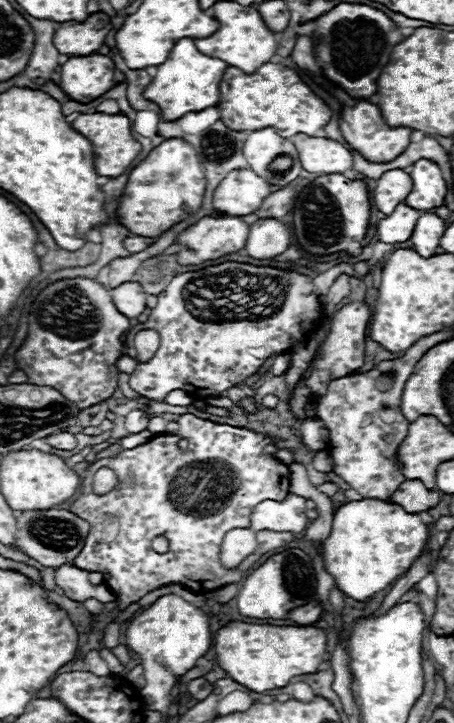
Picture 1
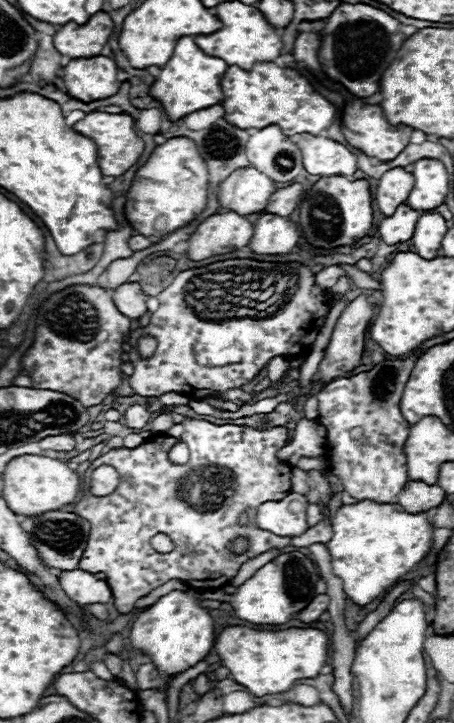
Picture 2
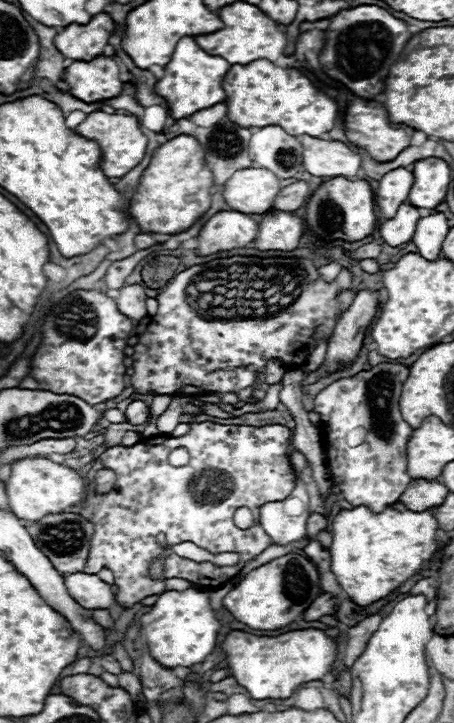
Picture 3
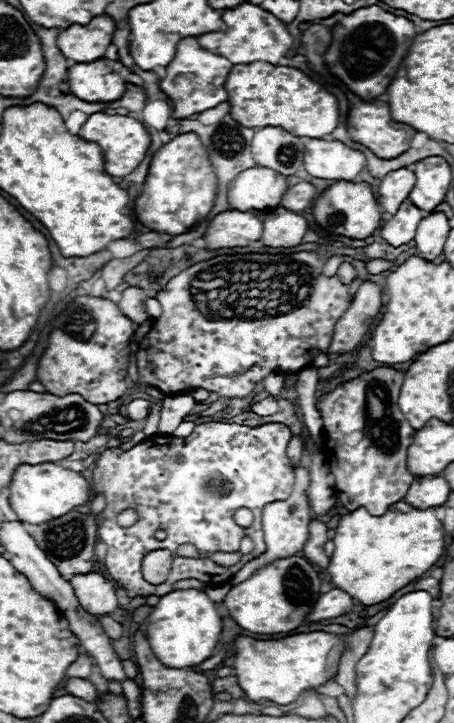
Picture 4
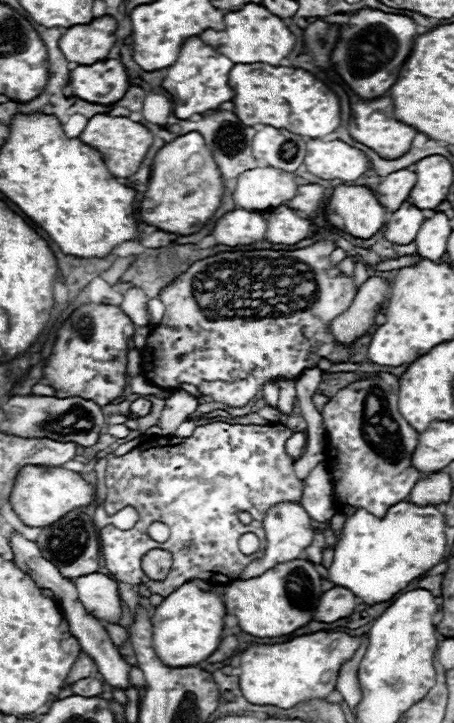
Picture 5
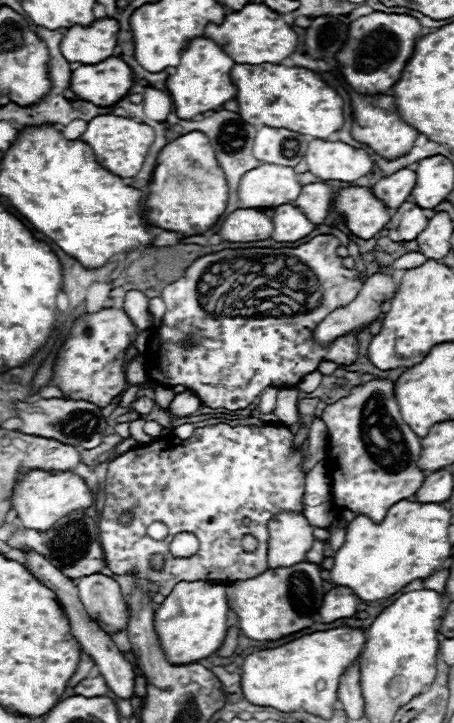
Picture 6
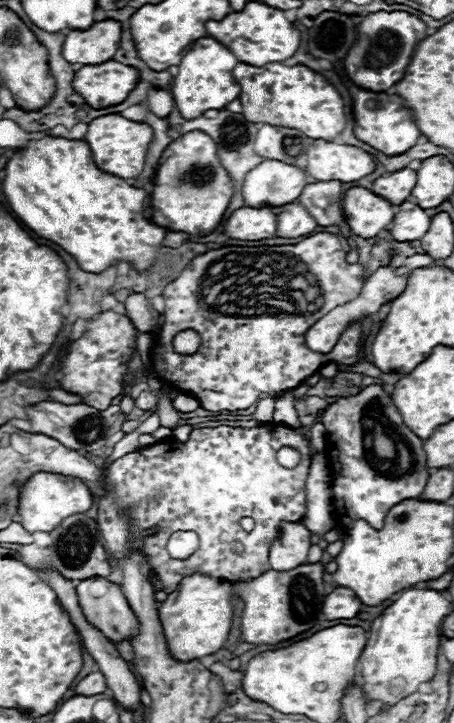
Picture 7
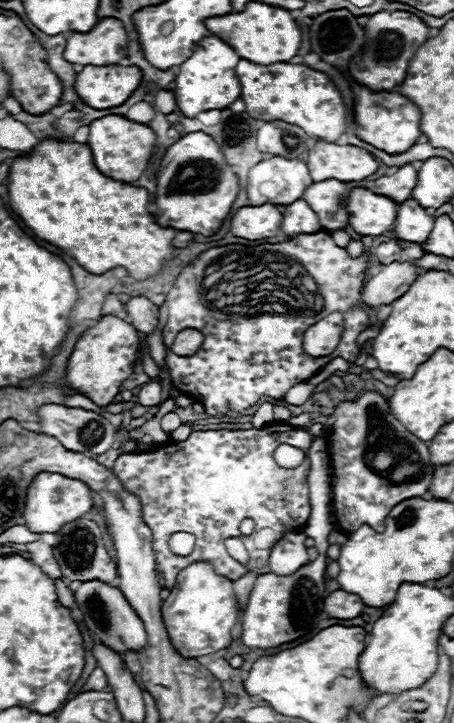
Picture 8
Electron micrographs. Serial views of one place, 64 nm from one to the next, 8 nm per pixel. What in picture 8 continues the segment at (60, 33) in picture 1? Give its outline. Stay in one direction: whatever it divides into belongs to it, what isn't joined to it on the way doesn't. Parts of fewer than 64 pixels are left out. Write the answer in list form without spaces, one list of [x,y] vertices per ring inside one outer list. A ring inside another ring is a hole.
[[[100,20],[92,32],[72,32],[66,40],[64,58],[80,66],[110,66],[120,62],[120,50],[128,44],[128,34],[120,20]]]

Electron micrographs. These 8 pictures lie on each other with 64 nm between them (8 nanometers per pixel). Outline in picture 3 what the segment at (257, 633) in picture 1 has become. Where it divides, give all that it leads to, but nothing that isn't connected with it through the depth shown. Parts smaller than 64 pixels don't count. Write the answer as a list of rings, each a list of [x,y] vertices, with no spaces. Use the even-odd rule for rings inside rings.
[[[314,628],[292,630],[280,636],[252,636],[248,632],[234,630],[226,636],[222,650],[228,654],[232,676],[254,700],[286,700],[304,682],[322,680],[338,660],[336,640]]]

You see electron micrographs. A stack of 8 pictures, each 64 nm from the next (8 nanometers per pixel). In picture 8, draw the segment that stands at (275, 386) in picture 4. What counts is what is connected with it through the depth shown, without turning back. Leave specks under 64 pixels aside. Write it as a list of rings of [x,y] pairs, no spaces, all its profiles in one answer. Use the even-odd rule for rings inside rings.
[[[262,404],[260,408],[258,408],[258,412],[252,416],[252,428],[262,428],[264,424],[268,424],[268,422],[272,422],[274,418],[272,418],[272,404]]]

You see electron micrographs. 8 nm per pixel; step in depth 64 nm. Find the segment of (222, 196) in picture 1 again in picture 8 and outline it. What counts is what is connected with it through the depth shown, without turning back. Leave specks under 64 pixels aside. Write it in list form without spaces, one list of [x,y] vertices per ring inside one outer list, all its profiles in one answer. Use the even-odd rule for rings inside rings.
[[[272,156],[250,170],[246,190],[252,206],[292,204],[302,198],[304,190],[312,182],[306,162],[298,158]]]

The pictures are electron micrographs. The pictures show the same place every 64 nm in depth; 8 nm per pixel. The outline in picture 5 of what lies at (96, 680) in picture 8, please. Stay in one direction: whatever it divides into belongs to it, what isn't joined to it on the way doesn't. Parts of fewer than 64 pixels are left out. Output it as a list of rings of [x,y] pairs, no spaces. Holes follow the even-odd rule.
[[[82,678],[82,680],[78,680],[76,684],[72,684],[70,688],[72,688],[74,694],[86,696],[86,698],[90,698],[90,696],[100,696],[100,694],[102,694],[102,682],[96,680],[96,678]]]

